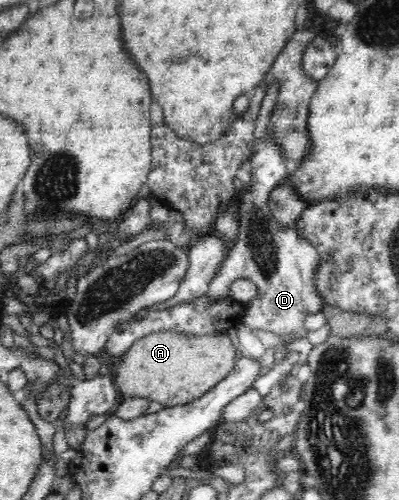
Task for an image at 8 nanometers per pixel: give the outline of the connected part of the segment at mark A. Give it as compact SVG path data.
M159 330L135 341L129 350L121 355L121 362L113 365L115 385L125 398L145 397L157 401L164 407L186 404L206 394L223 381L235 367L238 347L225 332L212 334L187 334L181 330Z

